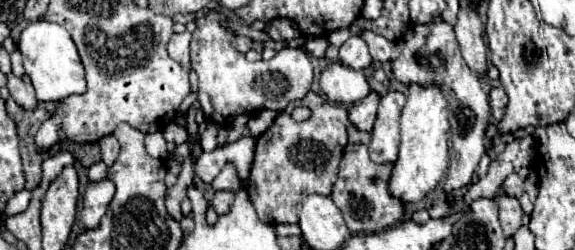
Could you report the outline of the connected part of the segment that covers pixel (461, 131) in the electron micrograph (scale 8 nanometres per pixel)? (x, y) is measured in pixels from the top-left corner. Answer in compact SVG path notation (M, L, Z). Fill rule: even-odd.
M436 23L436 25L412 25L412 29L400 39L400 57L392 61L394 77L400 83L440 83L446 99L448 99L448 117L450 117L450 133L452 133L452 149L450 149L450 169L446 175L444 191L446 201L452 205L452 191L462 189L472 183L472 177L478 169L480 157L484 153L484 139L486 129L490 125L490 105L488 105L488 93L482 89L478 77L470 71L470 67L464 63L464 57L460 53L458 41L454 37L454 29L448 23ZM436 53L442 55L442 61L438 61Z

